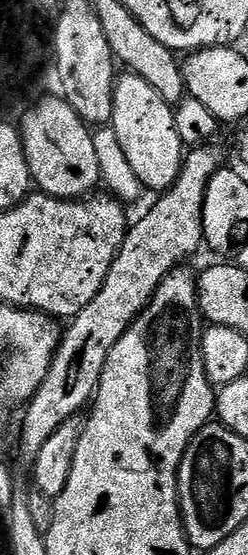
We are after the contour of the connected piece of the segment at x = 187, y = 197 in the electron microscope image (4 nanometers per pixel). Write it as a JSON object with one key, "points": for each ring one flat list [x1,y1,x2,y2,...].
{"points":[[200,146,184,155,183,169,174,186,162,193,156,199,159,201,136,224,134,221,128,227,125,242,113,266,109,266,109,274,101,290,97,290,97,298,93,298,85,310,70,317,68,324,71,325,62,333,49,374,45,374,45,382,41,382,37,394,26,405,27,413,19,428,19,452,27,462,34,462,45,442,94,401,109,350,117,346,125,330,129,330,131,323,147,309,157,286,165,282,168,274,186,265,187,259,199,247,204,247,203,207,207,187,213,174,225,164,222,150,215,147]]}

